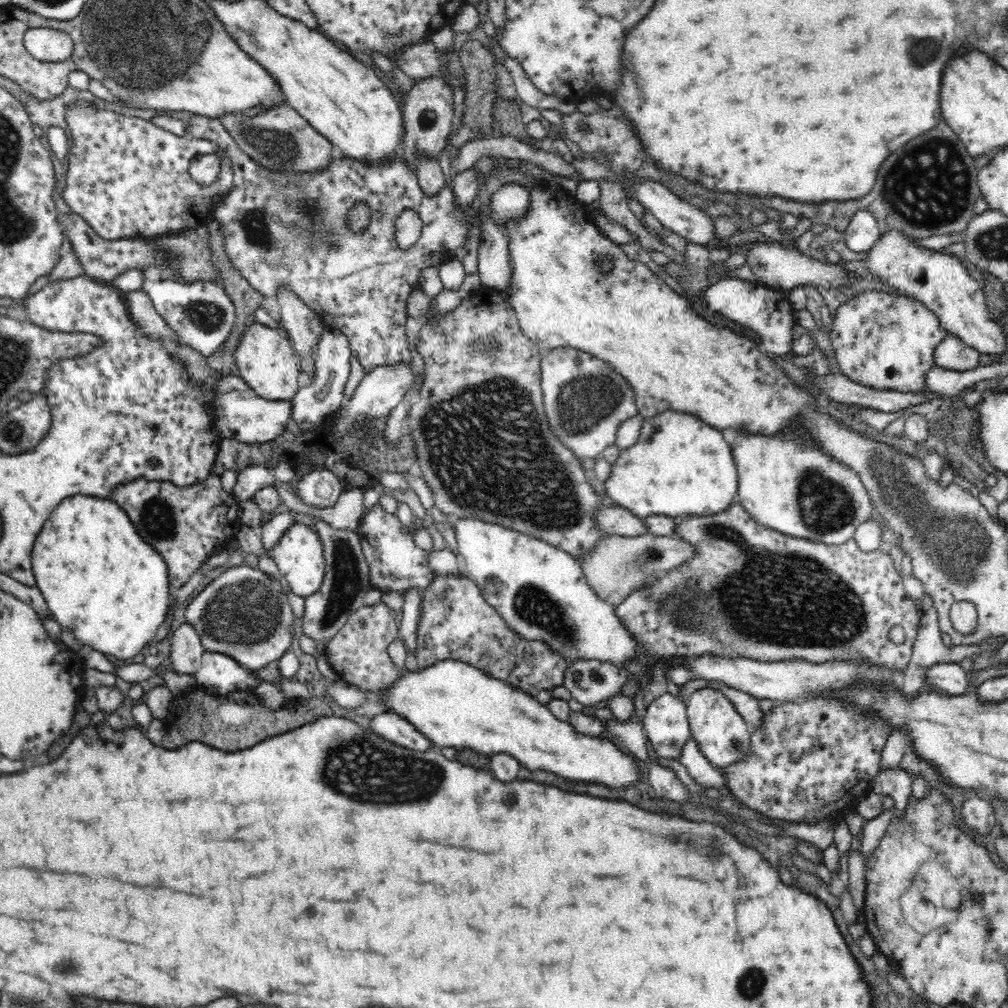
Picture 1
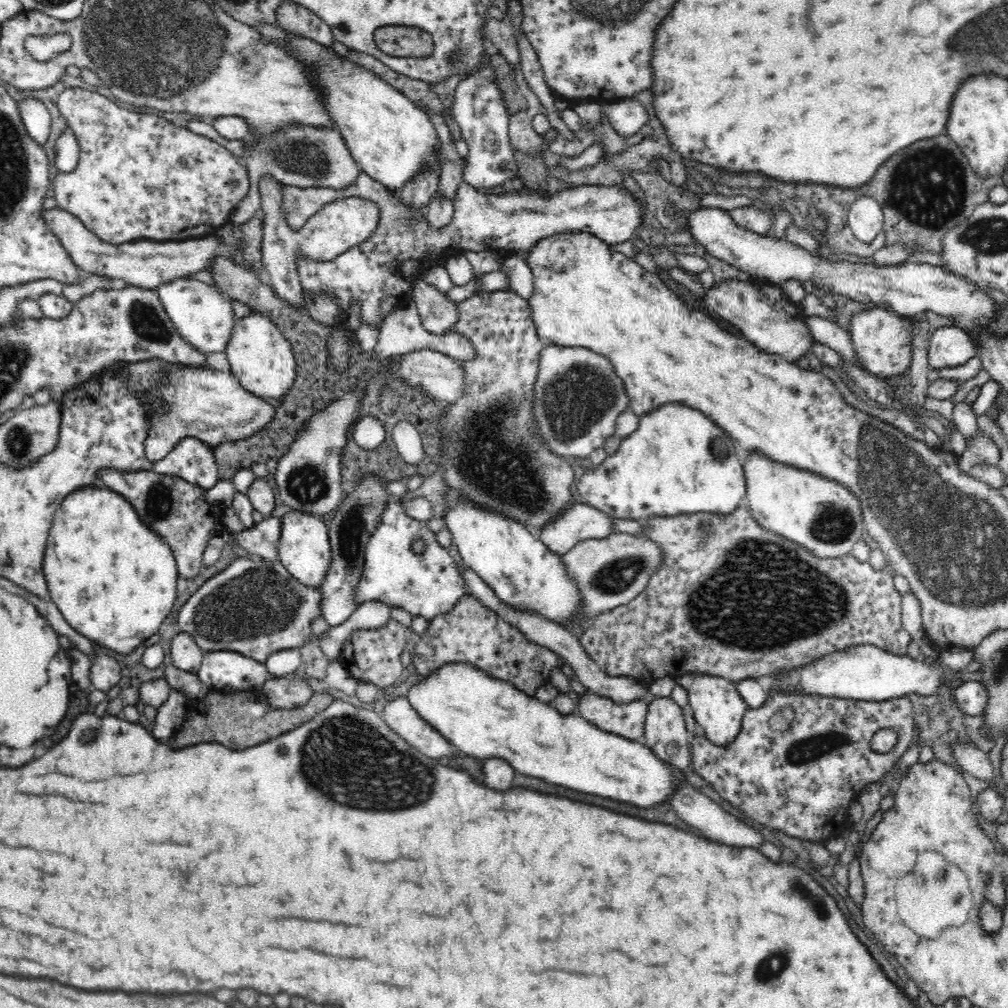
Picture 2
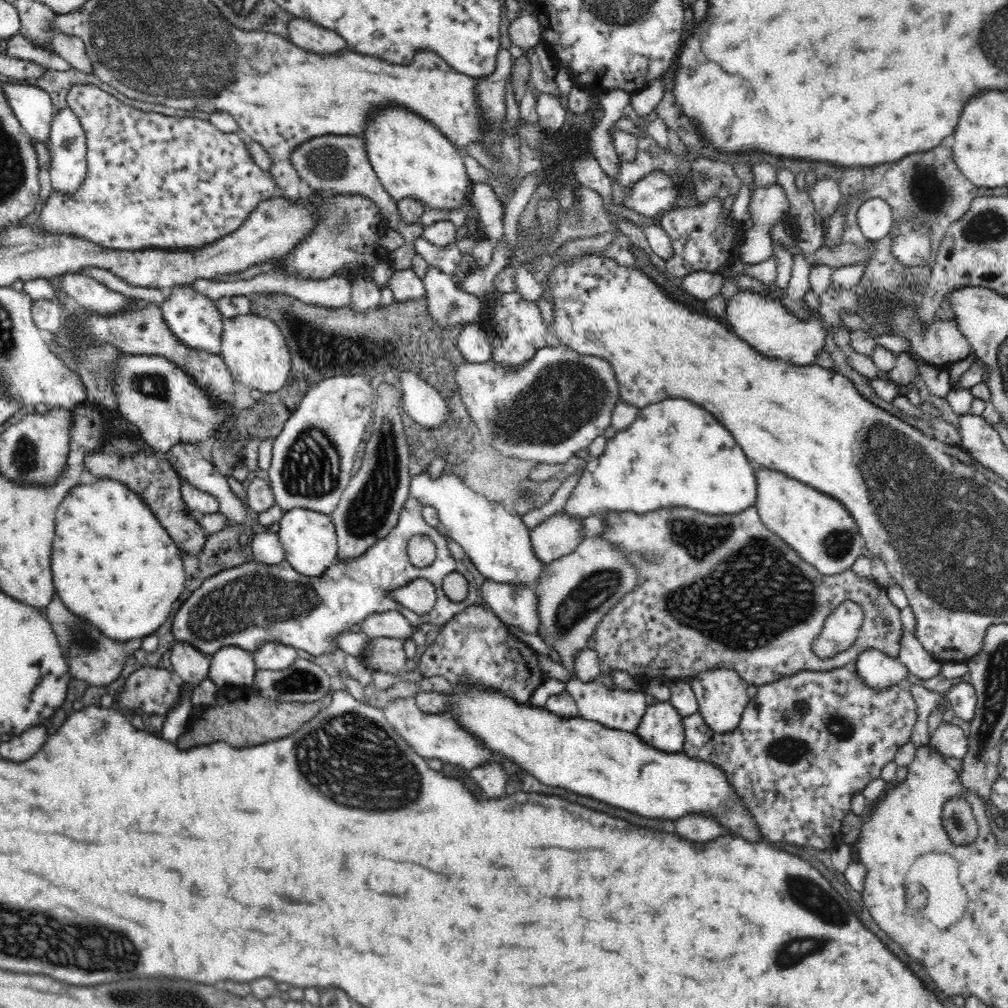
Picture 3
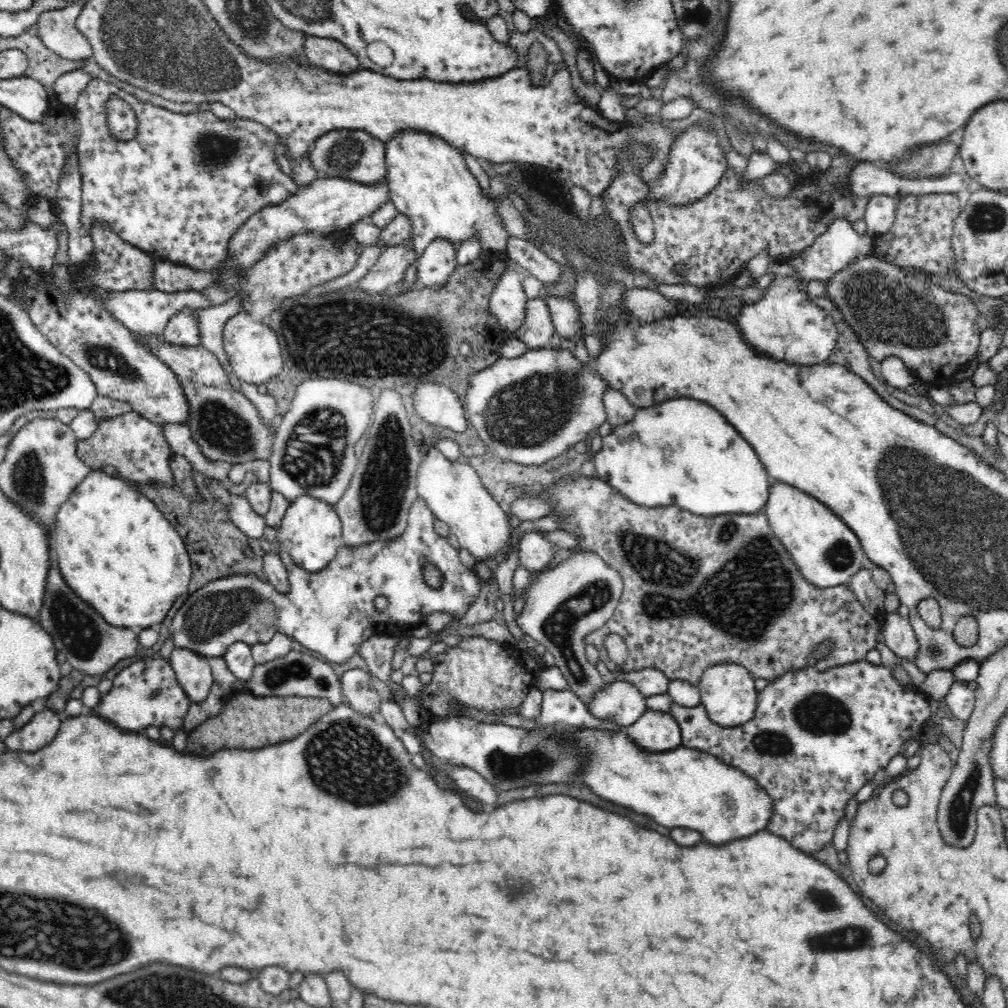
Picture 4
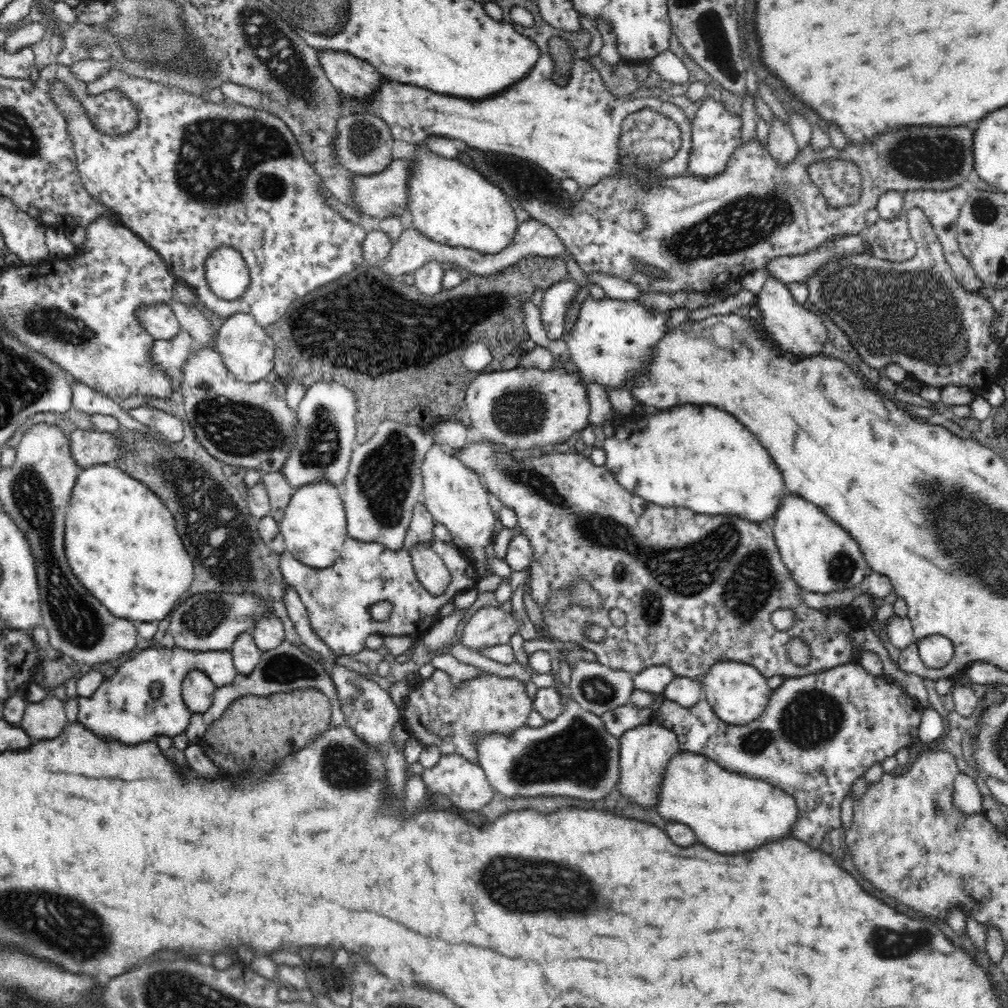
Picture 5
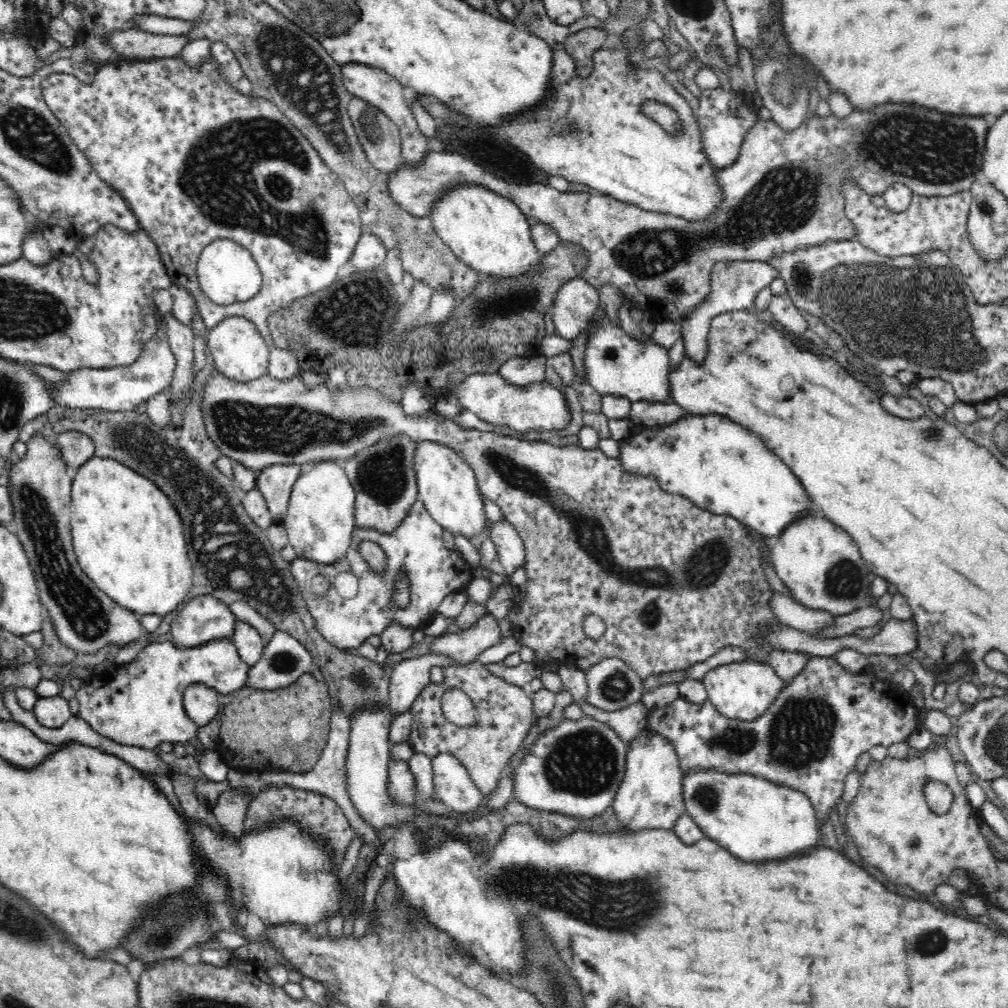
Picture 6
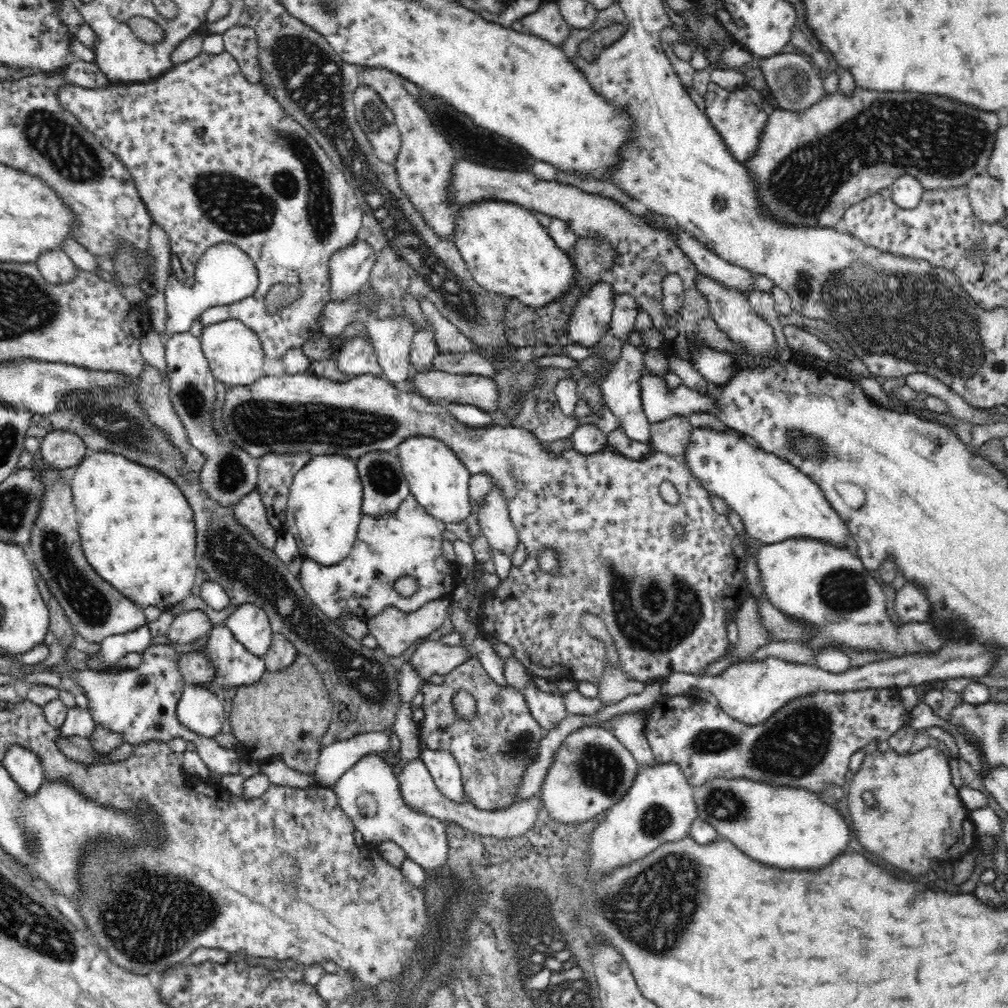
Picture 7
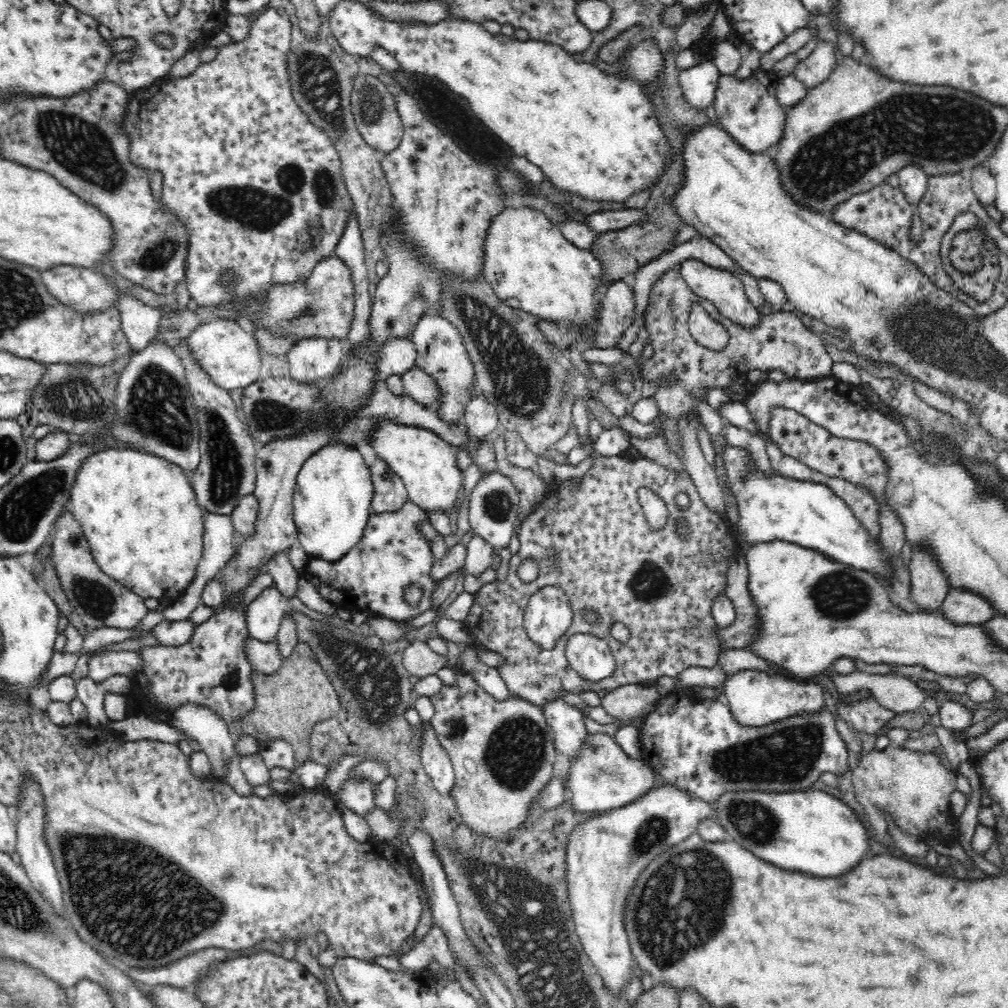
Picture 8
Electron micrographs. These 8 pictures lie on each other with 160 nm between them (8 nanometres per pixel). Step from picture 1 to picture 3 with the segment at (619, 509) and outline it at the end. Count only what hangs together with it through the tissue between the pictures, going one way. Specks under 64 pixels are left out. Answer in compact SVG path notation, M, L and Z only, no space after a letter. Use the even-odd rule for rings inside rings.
M556 511L531 530L530 538L535 555L547 565L576 550L585 539L584 519Z

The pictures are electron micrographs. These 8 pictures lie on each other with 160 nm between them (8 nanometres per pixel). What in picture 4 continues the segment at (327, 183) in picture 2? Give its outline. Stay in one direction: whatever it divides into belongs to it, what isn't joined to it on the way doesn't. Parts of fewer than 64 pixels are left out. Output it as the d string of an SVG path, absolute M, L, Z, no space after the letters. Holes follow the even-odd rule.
M337 130L318 137L307 152L310 165L320 177L342 178L362 185L377 185L385 180L384 141L362 130Z

